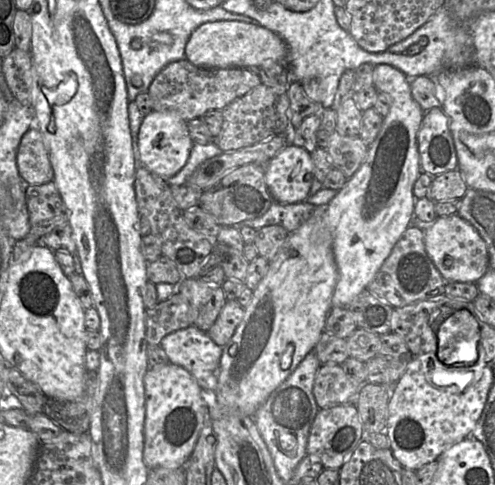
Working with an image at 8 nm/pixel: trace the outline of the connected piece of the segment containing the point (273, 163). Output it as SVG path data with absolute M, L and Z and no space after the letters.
M288 143L268 164L266 185L275 202L294 204L310 196L313 183L313 162L310 153Z

